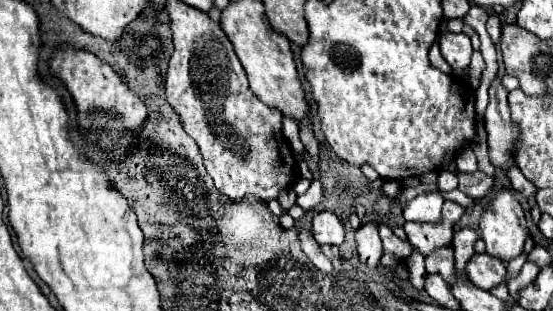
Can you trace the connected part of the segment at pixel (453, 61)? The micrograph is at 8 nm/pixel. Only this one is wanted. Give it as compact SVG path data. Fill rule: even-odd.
M442 29L440 51L442 51L442 57L452 65L454 71L462 71L470 65L472 45L470 45L470 37L464 33L454 35L454 33L446 33L446 29Z

